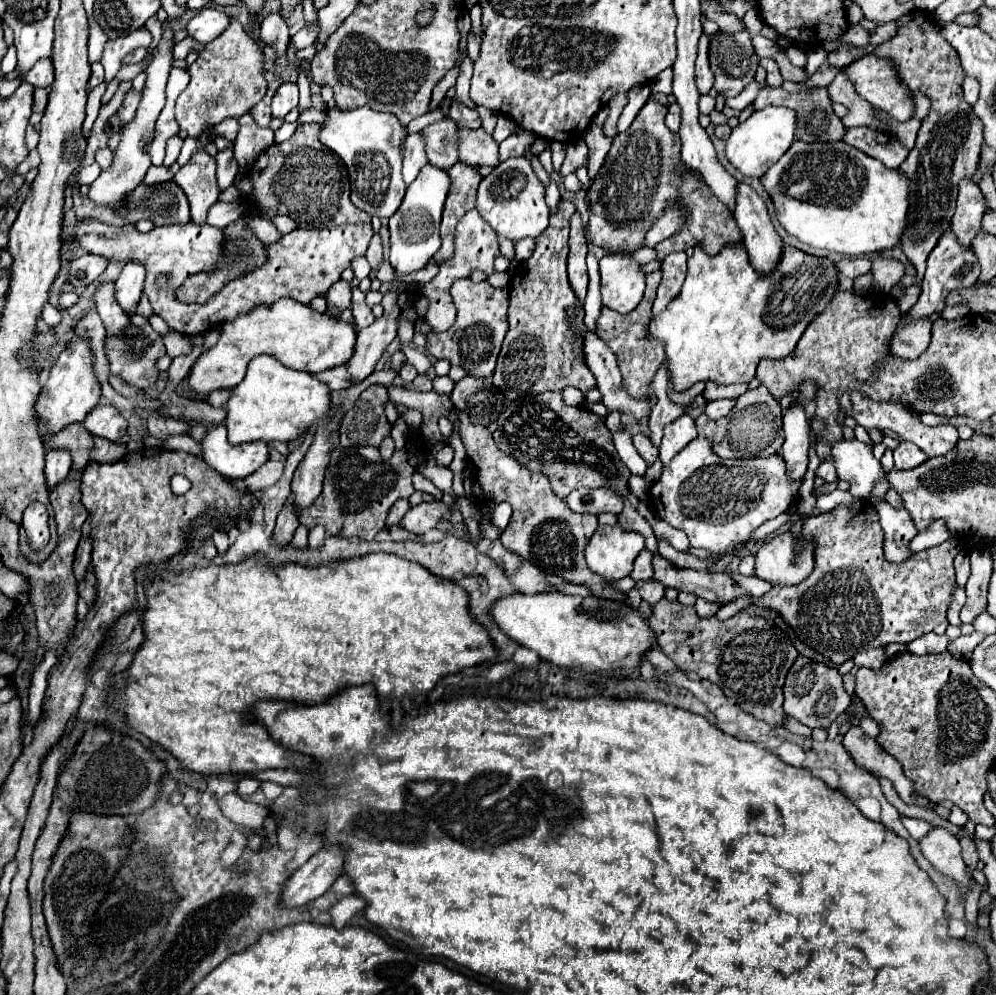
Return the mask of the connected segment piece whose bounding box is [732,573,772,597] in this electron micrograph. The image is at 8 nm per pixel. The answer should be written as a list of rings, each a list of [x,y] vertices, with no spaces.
[[[732,573],[732,577],[736,579],[736,583],[738,583],[744,591],[748,591],[748,593],[752,593],[752,595],[756,595],[756,597],[760,597],[760,595],[764,595],[764,593],[768,593],[768,591],[772,589],[770,583],[760,581],[760,579],[756,579],[756,577],[744,577],[744,575],[740,575],[740,573]]]

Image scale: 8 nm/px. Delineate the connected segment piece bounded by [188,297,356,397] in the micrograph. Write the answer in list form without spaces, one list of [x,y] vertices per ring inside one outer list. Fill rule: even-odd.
[[[282,297],[272,305],[254,307],[248,315],[238,315],[234,321],[224,323],[218,343],[214,347],[210,347],[208,351],[204,351],[192,365],[192,369],[188,373],[188,385],[200,397],[208,397],[216,389],[234,389],[244,379],[248,361],[260,353],[274,355],[282,365],[286,365],[290,369],[298,369],[298,371],[306,371],[306,373],[320,373],[330,367],[348,363],[348,359],[354,353],[354,343],[356,343],[356,331],[352,329],[352,325],[348,325],[340,319],[328,317],[326,313],[316,313],[308,305],[302,305],[290,297]]]

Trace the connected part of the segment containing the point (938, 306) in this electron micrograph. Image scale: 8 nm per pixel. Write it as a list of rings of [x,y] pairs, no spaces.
[[[946,231],[938,245],[932,249],[930,257],[928,257],[928,267],[926,267],[926,275],[924,275],[924,281],[922,281],[922,295],[918,299],[918,303],[902,313],[902,317],[910,317],[910,319],[916,319],[916,315],[930,315],[930,313],[940,313],[944,309],[944,299],[946,295],[956,289],[956,287],[970,287],[976,283],[980,275],[980,265],[978,265],[978,259],[972,255],[972,249],[968,247],[962,247],[956,239],[956,235],[952,231]]]

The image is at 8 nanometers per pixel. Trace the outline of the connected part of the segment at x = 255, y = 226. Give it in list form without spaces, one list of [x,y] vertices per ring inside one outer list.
[[[260,216],[251,218],[247,227],[256,233],[256,237],[258,237],[262,243],[274,243],[274,241],[282,239],[282,233],[276,229],[276,225],[274,225],[272,221],[268,221],[268,219]]]

